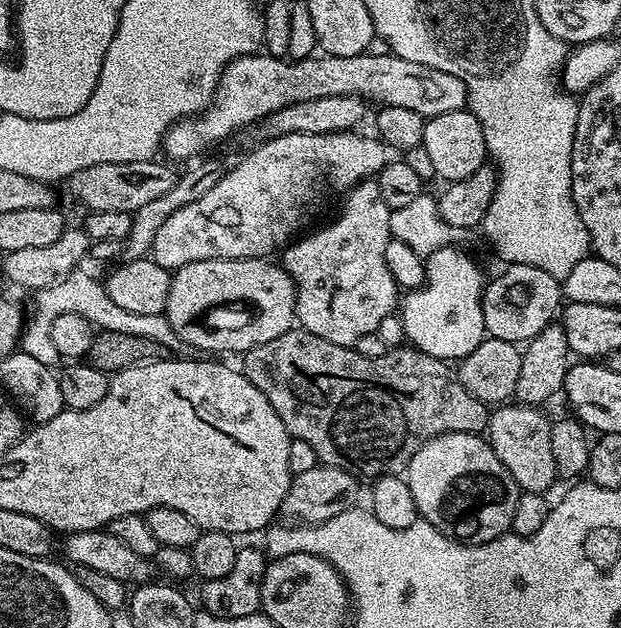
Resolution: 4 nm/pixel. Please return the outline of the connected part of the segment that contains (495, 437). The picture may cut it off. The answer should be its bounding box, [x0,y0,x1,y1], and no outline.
[488,403,558,493]

